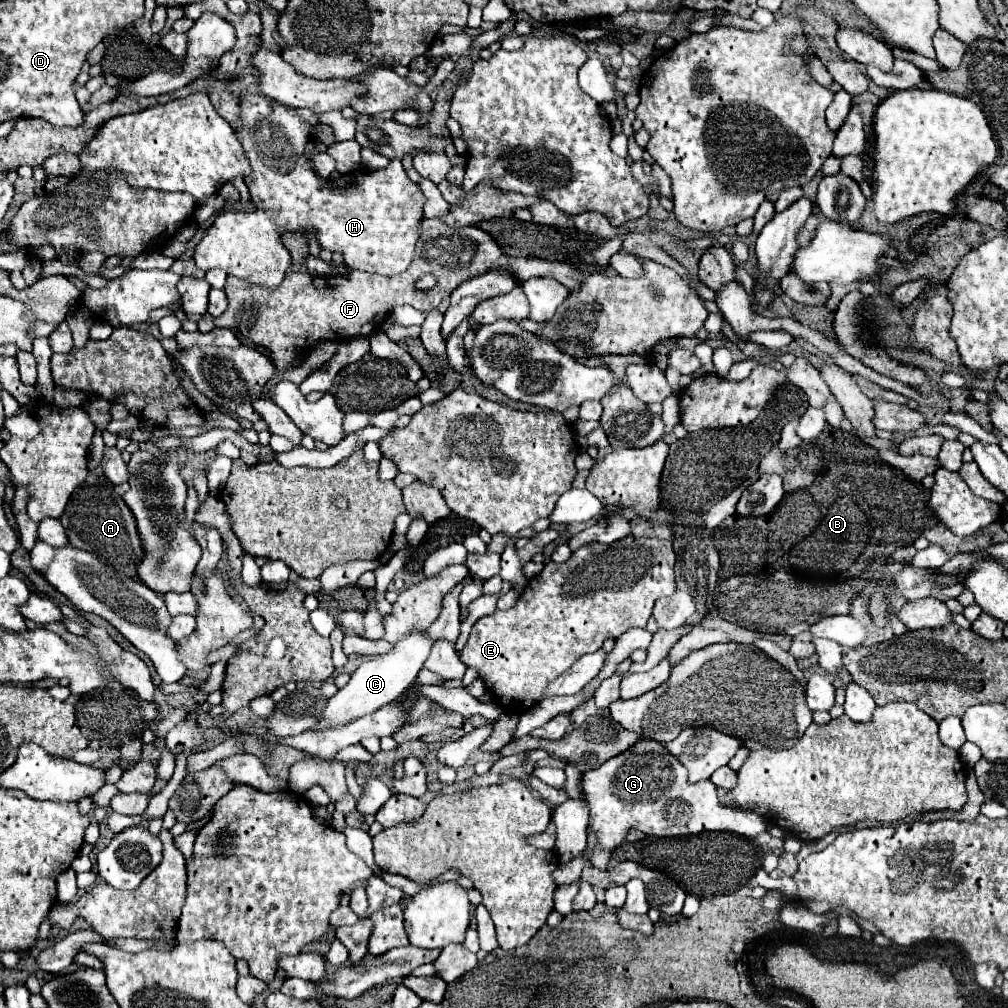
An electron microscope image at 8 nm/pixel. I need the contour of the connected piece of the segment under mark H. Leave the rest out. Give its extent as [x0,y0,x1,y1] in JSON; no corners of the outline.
[194,94,426,288]

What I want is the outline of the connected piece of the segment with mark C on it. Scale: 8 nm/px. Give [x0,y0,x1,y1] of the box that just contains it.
[312,632,432,732]

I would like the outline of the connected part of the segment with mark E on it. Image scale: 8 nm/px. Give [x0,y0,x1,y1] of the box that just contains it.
[460,538,676,712]

